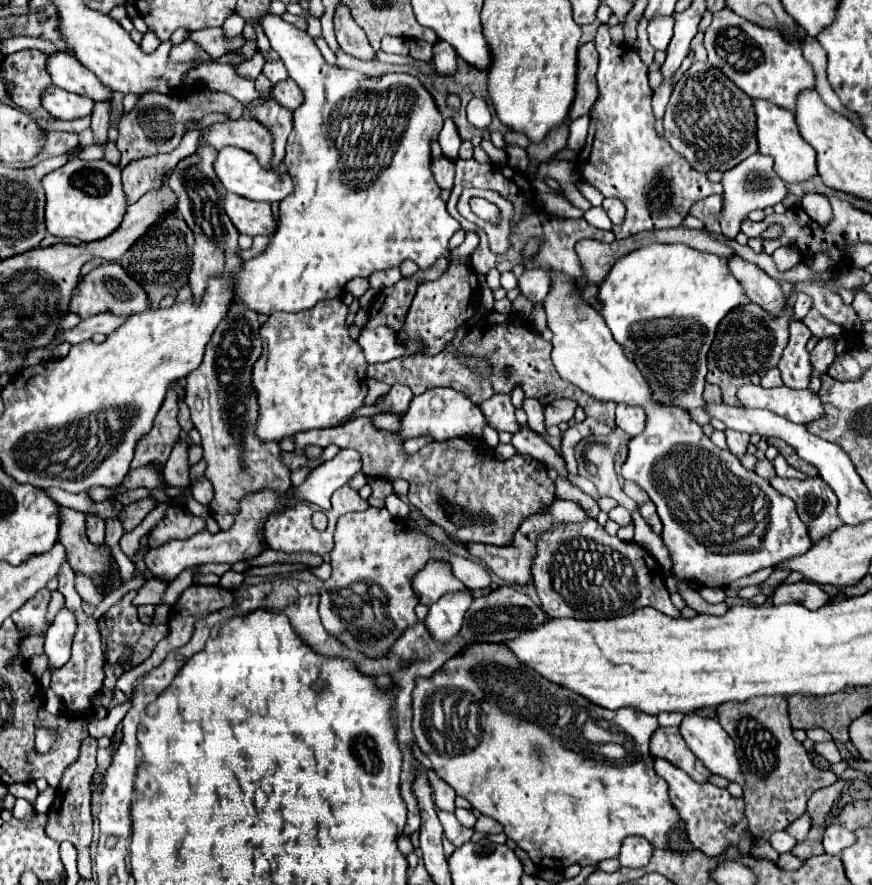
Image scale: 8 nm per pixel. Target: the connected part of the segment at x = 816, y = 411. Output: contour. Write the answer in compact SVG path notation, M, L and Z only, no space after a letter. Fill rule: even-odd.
M743 385L737 391L737 399L745 407L769 409L793 423L809 423L823 415L823 407L817 399L817 393L809 389L797 391L785 385L773 389L765 389L761 385Z

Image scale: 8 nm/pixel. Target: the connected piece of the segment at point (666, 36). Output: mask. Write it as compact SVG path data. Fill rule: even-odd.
M673 17L651 19L649 27L647 27L647 33L649 33L649 43L655 49L665 51L669 41L671 41L671 35L673 35Z

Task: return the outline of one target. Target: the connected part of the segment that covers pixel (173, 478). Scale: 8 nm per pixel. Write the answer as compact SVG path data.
M177 443L165 463L163 479L169 487L185 489L189 487L189 463L187 463L187 443Z

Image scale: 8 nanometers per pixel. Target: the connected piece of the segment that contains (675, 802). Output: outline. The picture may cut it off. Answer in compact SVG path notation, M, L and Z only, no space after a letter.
M655 759L655 773L667 781L671 805L679 811L681 819L685 821L685 829L693 847L705 851L707 855L721 855L729 845L737 845L741 833L749 829L743 815L741 797L735 799L729 795L727 789L719 789L711 783L699 785L693 779L689 779L685 771L681 771L679 767L675 767L665 759Z

